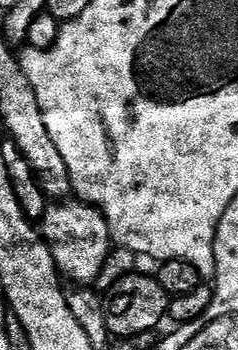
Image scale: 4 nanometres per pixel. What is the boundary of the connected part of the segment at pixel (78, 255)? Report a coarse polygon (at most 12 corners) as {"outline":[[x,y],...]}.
{"outline":[[48,203],[41,235],[75,286],[94,285],[113,247],[101,209]]}

